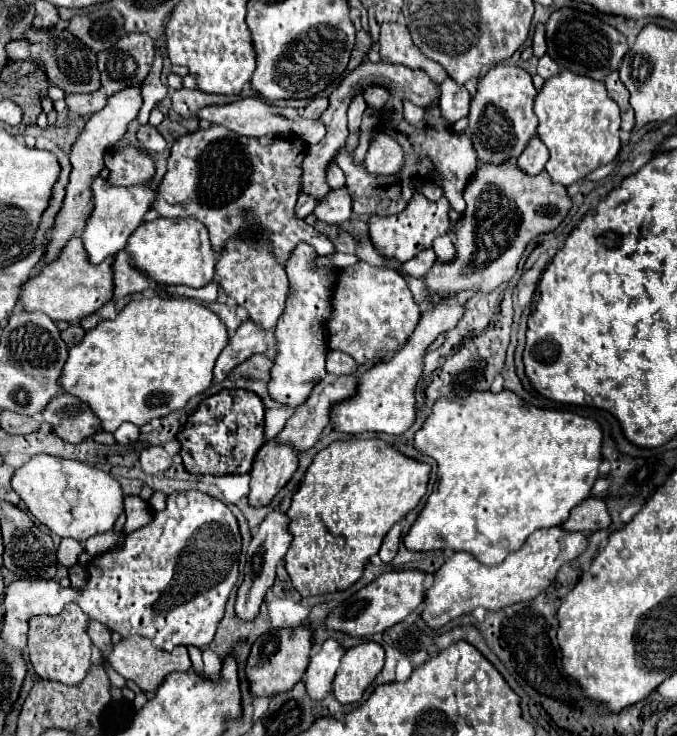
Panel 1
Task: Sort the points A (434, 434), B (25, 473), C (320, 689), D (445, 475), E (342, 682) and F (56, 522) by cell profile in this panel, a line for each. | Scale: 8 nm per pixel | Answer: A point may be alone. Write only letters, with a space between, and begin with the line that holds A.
A D
B F
C
E

